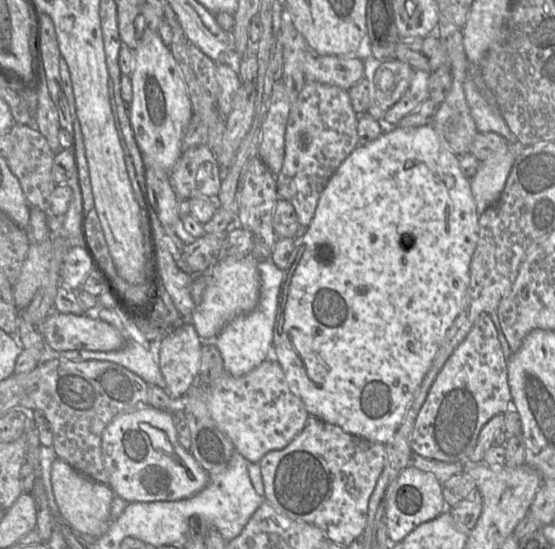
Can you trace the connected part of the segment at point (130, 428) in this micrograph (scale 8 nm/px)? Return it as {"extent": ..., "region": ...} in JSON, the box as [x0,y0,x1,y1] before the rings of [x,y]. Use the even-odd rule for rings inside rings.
{"extent":[101,405,209,503],"region":[[[150,405],[122,413],[108,424],[102,434],[101,453],[109,487],[128,503],[187,499],[203,490],[209,481],[209,474],[180,445],[173,414]],[[141,423],[164,434],[165,446],[162,450],[152,446],[150,438],[140,427]]]}

